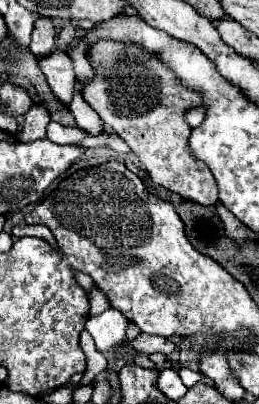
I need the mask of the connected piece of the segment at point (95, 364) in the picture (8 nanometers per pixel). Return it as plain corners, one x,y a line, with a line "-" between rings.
85,329
80,334
80,345
87,360
81,385
89,385
99,373
107,369
108,361
101,352
97,351
93,338

